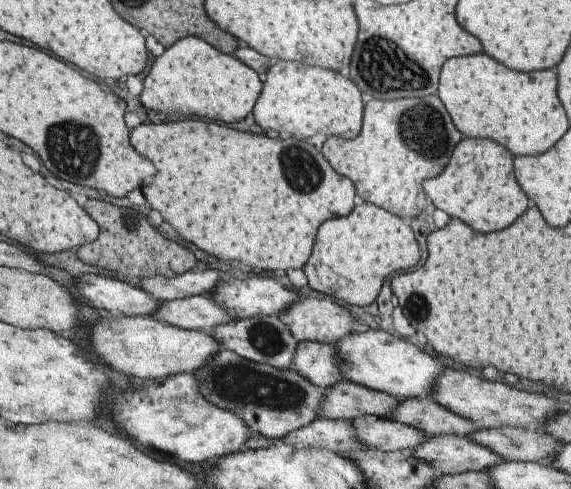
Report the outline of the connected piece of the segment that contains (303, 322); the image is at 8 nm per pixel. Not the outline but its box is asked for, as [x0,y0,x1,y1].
[277,297,353,344]

